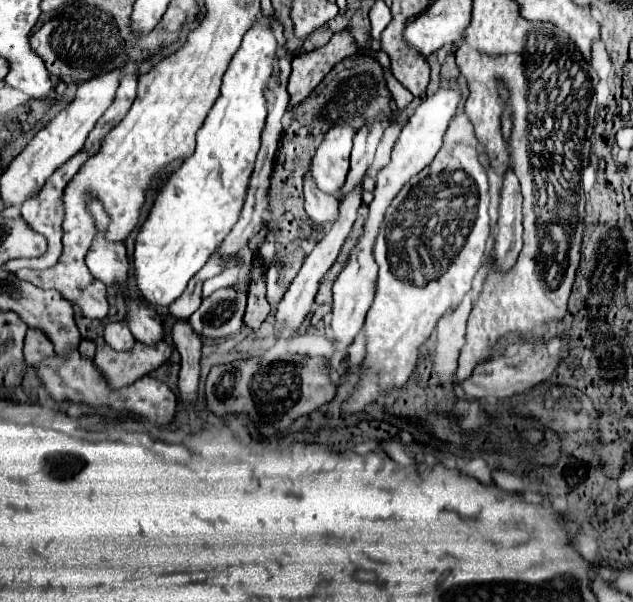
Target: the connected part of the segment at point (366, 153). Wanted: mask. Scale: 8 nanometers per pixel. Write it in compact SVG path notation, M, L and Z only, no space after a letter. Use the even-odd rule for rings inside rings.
M379 115L379 119L375 119L375 123L371 125L365 125L353 139L353 151L351 151L351 169L349 169L349 175L339 191L339 201L343 201L343 197L347 193L351 193L359 181L363 179L367 167L373 163L373 155L375 155L375 149L377 149L377 143L387 127L387 119L385 115Z

